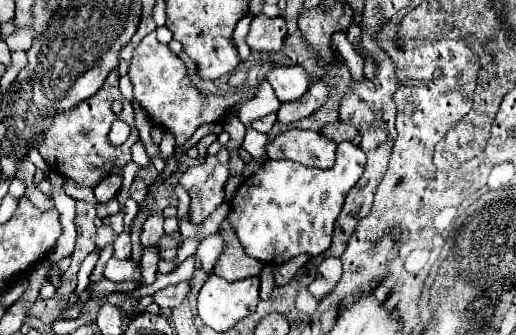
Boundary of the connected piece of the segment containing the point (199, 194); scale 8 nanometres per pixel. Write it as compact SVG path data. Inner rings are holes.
M222 131L218 135L220 151L216 155L206 155L202 165L196 165L180 175L180 183L190 191L190 223L200 225L224 203L224 183L230 177L228 161L230 153L226 149L230 135Z

